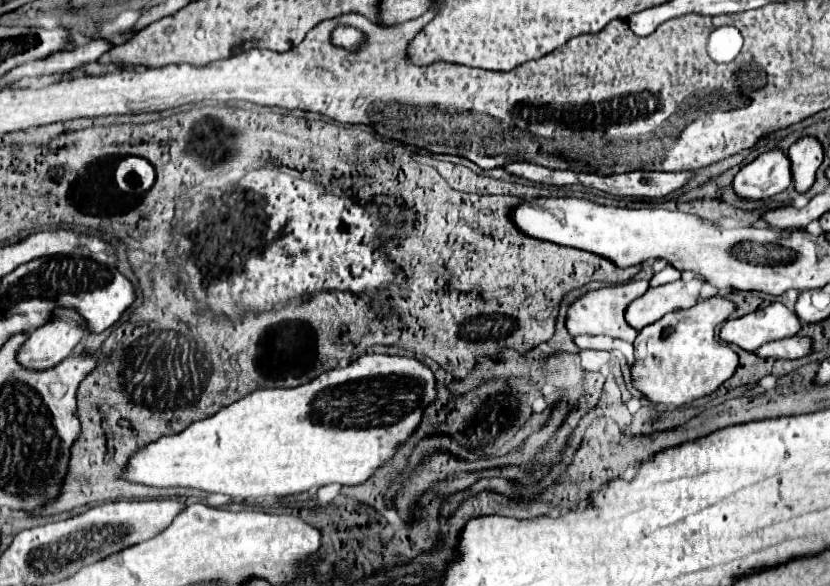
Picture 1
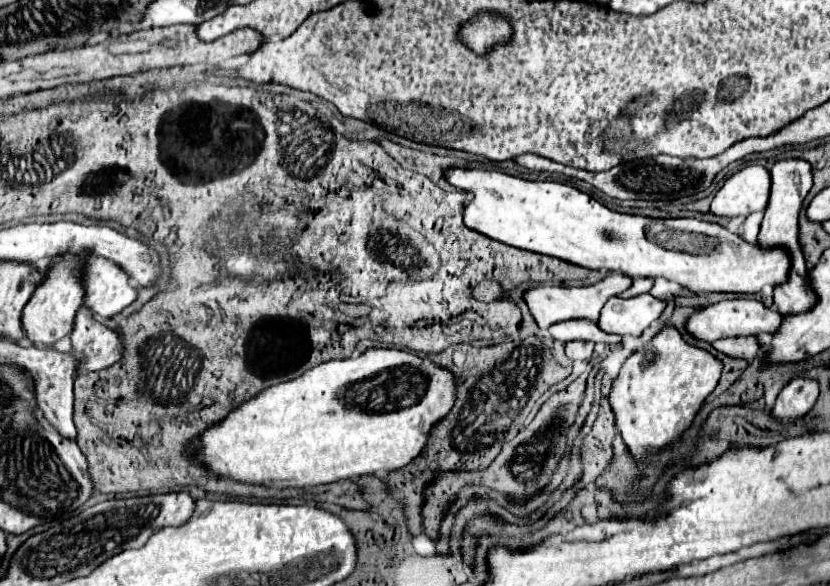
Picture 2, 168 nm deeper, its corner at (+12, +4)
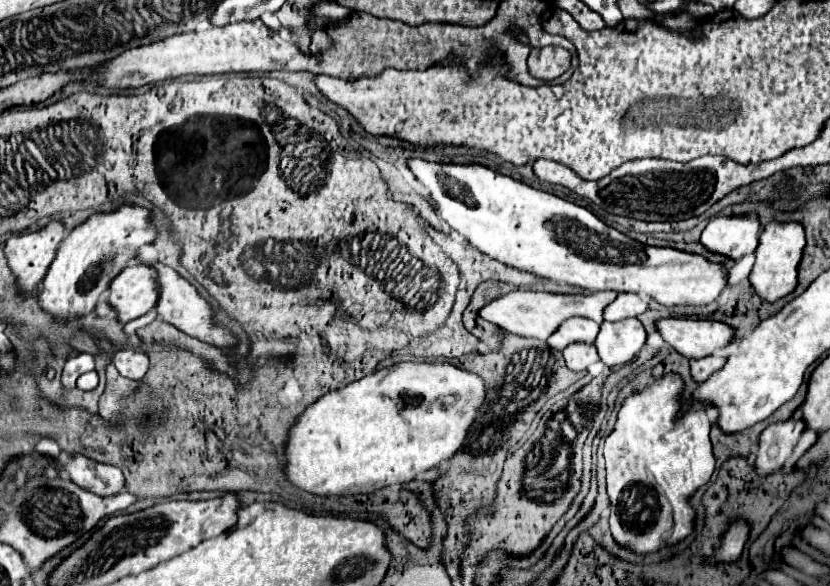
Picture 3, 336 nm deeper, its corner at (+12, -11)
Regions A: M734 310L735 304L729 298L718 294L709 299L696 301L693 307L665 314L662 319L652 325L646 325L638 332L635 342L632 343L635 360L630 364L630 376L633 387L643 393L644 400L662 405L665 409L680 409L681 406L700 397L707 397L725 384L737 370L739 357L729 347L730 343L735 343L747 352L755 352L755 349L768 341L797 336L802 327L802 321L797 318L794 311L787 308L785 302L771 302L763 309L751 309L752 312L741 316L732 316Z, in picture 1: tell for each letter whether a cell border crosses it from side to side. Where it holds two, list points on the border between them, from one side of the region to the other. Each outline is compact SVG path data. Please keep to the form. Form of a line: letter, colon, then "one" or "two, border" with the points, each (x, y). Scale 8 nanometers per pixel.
A: two, border (733, 316), (717, 330), (717, 337), (728, 344)

